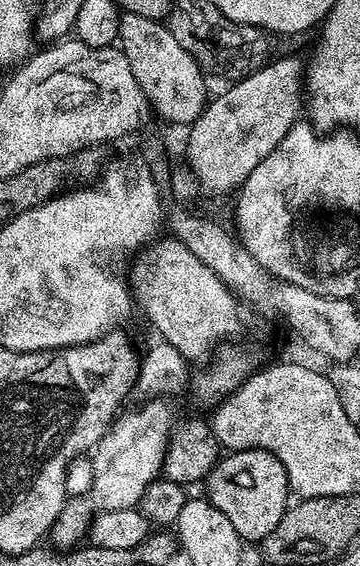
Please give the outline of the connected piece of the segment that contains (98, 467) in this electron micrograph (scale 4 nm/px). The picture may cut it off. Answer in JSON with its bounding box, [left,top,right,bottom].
[50,401,174,549]

